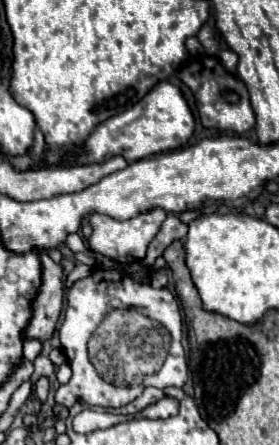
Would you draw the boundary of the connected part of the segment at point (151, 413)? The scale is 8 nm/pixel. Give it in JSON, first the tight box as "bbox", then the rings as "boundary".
{"bbox":[136,398,178,418],"boundary":[[[162,398],[160,402],[144,408],[140,414],[136,414],[136,418],[170,418],[178,414],[178,400],[174,398]]]}

